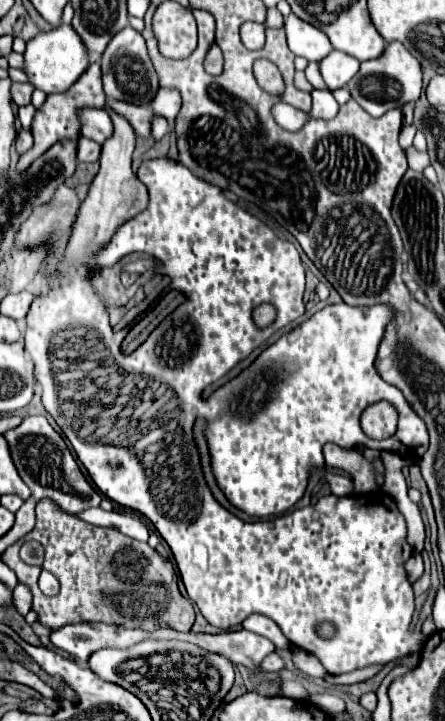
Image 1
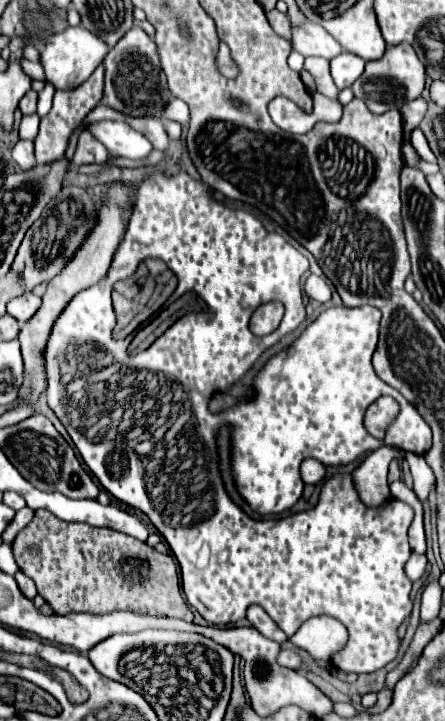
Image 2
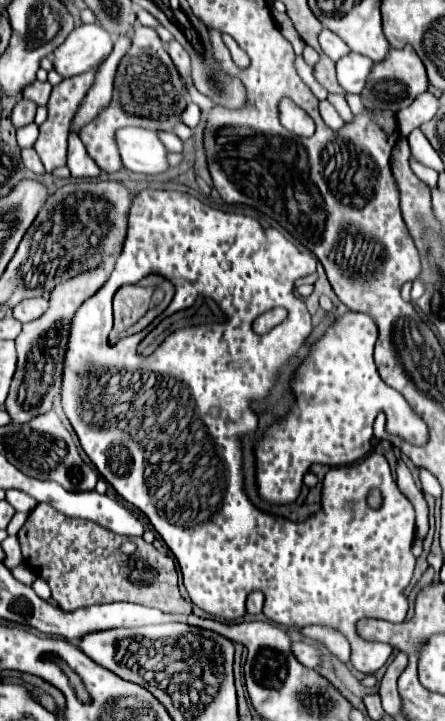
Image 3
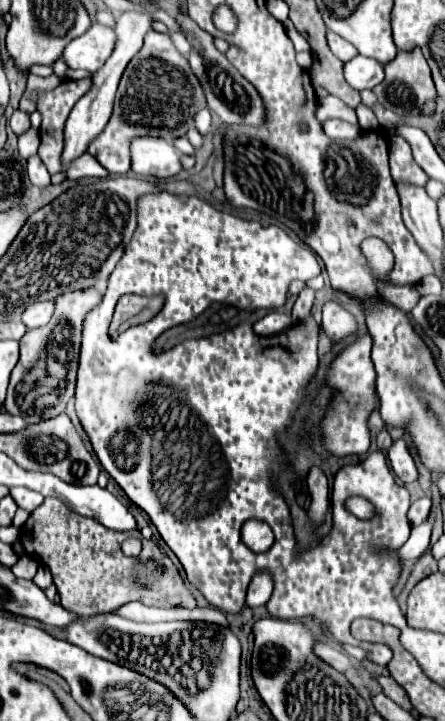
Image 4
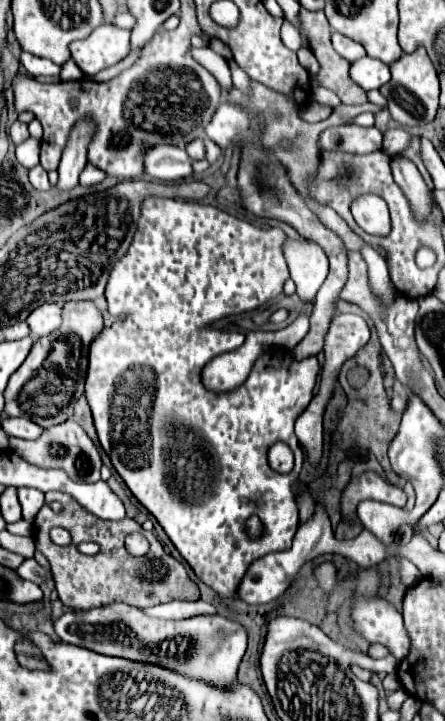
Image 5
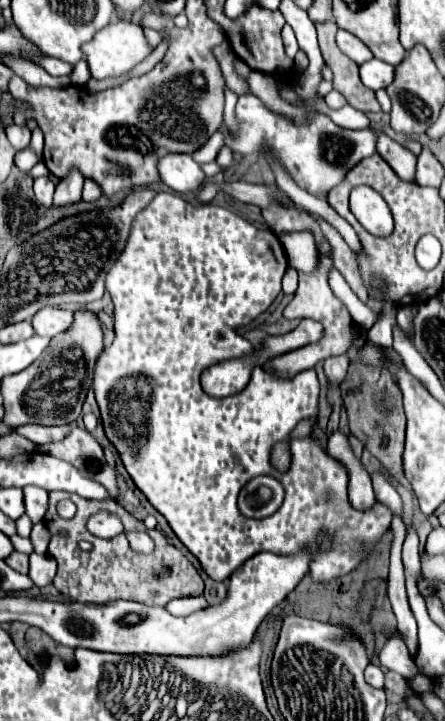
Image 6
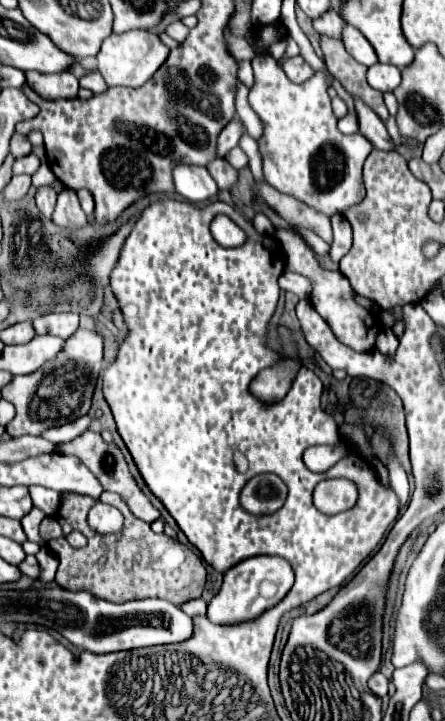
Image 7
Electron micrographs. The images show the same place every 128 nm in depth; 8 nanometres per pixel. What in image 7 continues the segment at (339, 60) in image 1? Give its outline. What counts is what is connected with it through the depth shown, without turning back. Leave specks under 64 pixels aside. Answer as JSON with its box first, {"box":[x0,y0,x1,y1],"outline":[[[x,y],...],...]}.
{"box":[366,64,400,92],"outline":[[[372,64],[366,72],[366,80],[374,90],[392,92],[396,84],[400,84],[400,68],[390,64]]]}

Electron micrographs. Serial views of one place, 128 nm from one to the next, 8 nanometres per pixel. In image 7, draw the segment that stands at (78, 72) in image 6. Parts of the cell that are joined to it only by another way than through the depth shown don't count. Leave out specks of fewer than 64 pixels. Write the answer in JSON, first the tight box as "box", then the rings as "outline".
{"box":[80,68,108,94],"outline":[[[92,68],[86,76],[80,78],[80,86],[82,88],[90,88],[94,94],[102,94],[108,86],[104,84],[104,78],[96,72],[96,68]]]}

